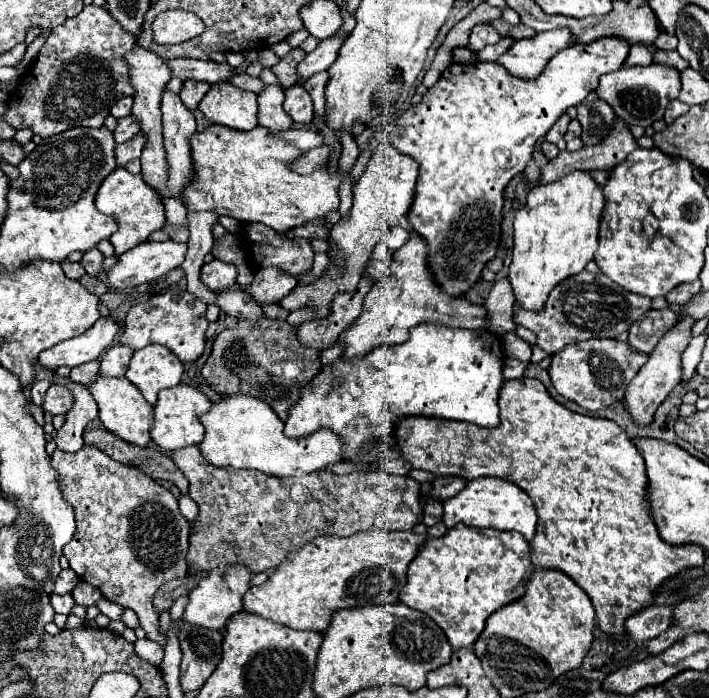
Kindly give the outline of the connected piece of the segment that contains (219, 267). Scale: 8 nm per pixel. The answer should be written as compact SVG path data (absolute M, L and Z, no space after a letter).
M217 258L211 260L209 264L203 264L203 268L201 268L201 280L213 292L219 292L219 290L225 290L225 288L233 286L235 278L237 278L235 266L227 264L227 262L221 262Z

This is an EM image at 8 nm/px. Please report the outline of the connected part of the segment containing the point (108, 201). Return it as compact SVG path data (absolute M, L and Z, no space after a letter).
M117 168L113 174L105 178L95 196L95 204L101 212L113 214L117 218L117 232L109 238L111 244L115 246L115 256L121 256L129 248L145 242L151 232L159 230L165 224L165 206L161 198L157 198L157 190L145 186L141 174L131 174L125 168Z

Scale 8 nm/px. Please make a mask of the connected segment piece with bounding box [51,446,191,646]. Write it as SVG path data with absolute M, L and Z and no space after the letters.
M83 446L75 454L55 450L51 456L51 466L57 472L61 494L73 506L77 522L73 540L63 548L69 566L77 572L77 576L83 582L89 582L91 586L101 590L101 594L107 600L117 602L123 608L135 610L139 626L147 632L147 638L165 646L165 634L157 632L159 614L153 608L153 594L161 584L173 578L187 576L185 554L189 548L189 532L191 532L189 522L179 512L175 496L167 488L145 476L141 470L115 462L95 446Z

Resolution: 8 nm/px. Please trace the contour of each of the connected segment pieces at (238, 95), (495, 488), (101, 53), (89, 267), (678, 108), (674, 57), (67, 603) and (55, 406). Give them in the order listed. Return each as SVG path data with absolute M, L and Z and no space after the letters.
M213 84L199 102L199 110L211 124L223 124L233 130L251 130L259 126L257 94L239 90L231 84Z
M477 478L467 482L467 486L455 494L453 498L445 500L443 508L443 522L447 528L453 528L455 524L463 522L465 526L473 528L495 528L495 530L515 530L523 534L525 540L531 540L535 534L537 514L531 498L509 480L501 478Z
M95 4L85 6L75 18L69 18L65 24L51 30L37 60L31 64L29 74L25 74L17 84L17 90L11 92L9 110L1 116L1 120L5 120L15 130L29 128L33 134L41 138L61 134L75 126L101 128L105 118L109 116L111 106L123 96L135 94L129 78L129 64L125 62L125 54L131 52L135 44L135 34L123 30L123 26L119 26L119 22L105 8Z
M93 248L93 250L83 254L81 264L83 264L83 268L85 268L85 272L89 276L97 276L103 270L103 256L101 256L101 252L97 248Z
M679 100L671 102L671 106L665 110L665 122L667 122L667 124L671 124L671 122L673 122L673 120L677 120L679 116L687 114L687 110L689 110L689 106L687 106L687 104L683 104L683 102L679 102Z
M657 50L655 62L657 62L657 64L665 64L665 66L673 66L673 68L677 68L679 72L689 66L675 50Z
M51 594L51 606L53 606L53 610L55 610L55 612L59 612L59 614L69 616L69 612L71 612L73 604L75 604L75 600L73 600L73 596L71 596L71 594L65 594L65 596Z
M51 386L49 390L47 390L47 394L45 394L45 398L43 398L43 404L41 404L41 408L45 410L45 412L49 412L49 414L67 414L69 410L71 410L71 406L73 406L73 396L71 396L71 392L67 390L67 388L63 388L63 386Z

